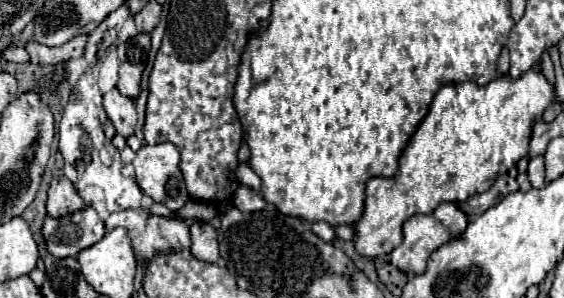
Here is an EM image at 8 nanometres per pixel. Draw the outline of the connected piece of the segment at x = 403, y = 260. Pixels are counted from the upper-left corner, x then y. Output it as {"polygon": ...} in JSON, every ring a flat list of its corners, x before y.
{"polygon":[[441,203,431,215,415,215,405,223,403,241,391,251,391,263,409,275,421,275,425,271,429,255,439,249,441,243,463,235,463,227,467,227,467,215,463,215,463,211,459,211,459,205,455,203]]}

